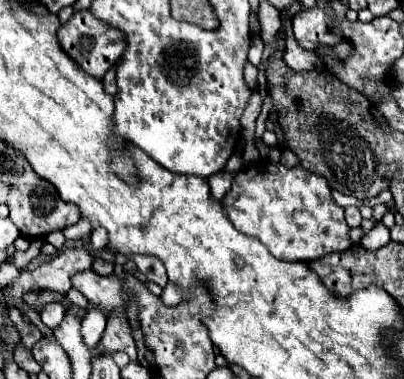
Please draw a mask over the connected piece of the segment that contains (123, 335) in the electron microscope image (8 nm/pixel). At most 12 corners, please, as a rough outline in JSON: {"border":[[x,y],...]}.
{"border":[[113,312],[91,354],[123,350],[137,360],[127,316]]}

